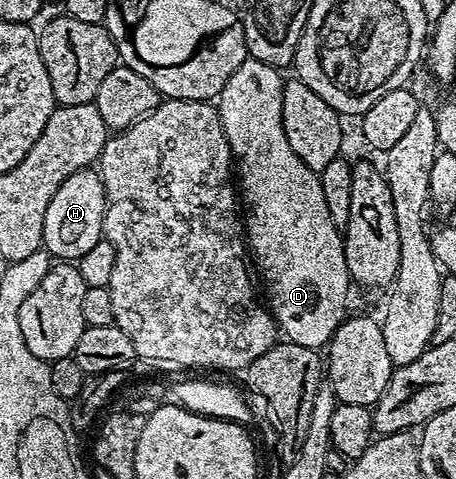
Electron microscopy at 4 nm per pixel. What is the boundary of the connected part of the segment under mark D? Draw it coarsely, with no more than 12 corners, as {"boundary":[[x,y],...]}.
{"boundary":[[247,57],[215,106],[247,247],[288,342],[347,317],[345,241]]}

